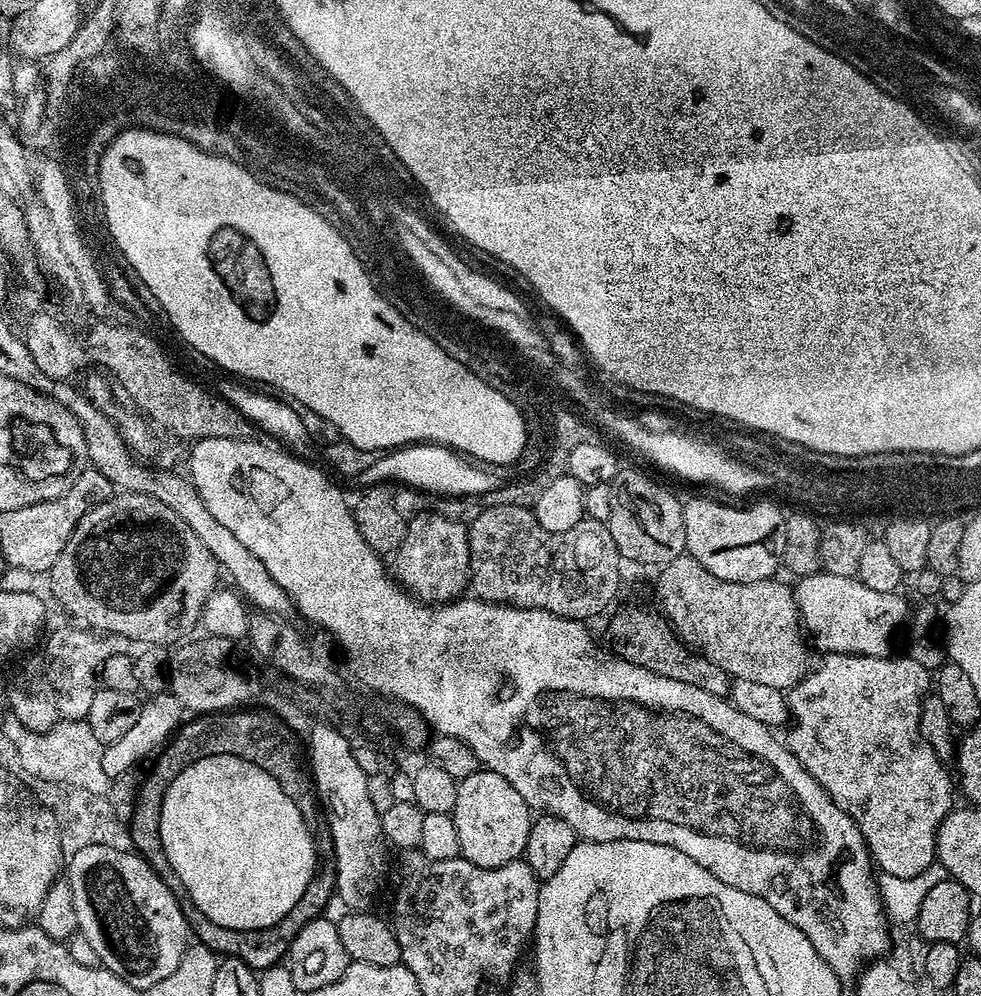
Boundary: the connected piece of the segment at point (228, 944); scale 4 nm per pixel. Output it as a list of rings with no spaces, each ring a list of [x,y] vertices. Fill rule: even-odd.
[[[328,862],[325,868],[324,865],[317,867],[315,874],[312,875],[312,881],[308,883],[302,894],[302,898],[298,898],[294,910],[290,910],[290,914],[286,914],[286,918],[282,918],[269,928],[240,930],[240,936],[236,936],[236,940],[208,940],[208,949],[215,952],[220,958],[225,956],[238,958],[254,970],[263,970],[279,964],[287,957],[294,938],[298,938],[298,930],[302,930],[302,926],[306,926],[306,922],[321,919],[327,913],[324,911],[327,910],[328,903],[334,900],[336,895],[336,865]]]

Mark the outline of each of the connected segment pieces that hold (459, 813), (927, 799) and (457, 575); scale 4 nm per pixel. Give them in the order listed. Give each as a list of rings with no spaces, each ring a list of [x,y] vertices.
[[[477,770],[470,774],[470,778],[459,781],[458,798],[450,815],[454,826],[458,826],[460,856],[463,859],[483,868],[493,868],[506,866],[506,862],[523,857],[534,816],[522,794],[518,794],[502,774]]]
[[[829,652],[823,657],[820,665],[813,667],[807,676],[804,676],[794,687],[787,689],[788,715],[790,727],[787,729],[786,743],[788,749],[802,762],[802,766],[815,778],[826,790],[826,794],[835,804],[850,817],[858,826],[858,830],[864,836],[868,847],[868,854],[872,857],[875,867],[880,872],[890,874],[894,878],[914,878],[914,874],[922,874],[934,863],[936,858],[936,831],[940,828],[941,821],[949,812],[953,811],[952,788],[954,792],[954,780],[948,777],[945,761],[940,760],[934,754],[930,742],[922,738],[922,730],[918,726],[920,717],[920,704],[924,697],[929,695],[930,685],[933,683],[933,673],[926,667],[914,662],[907,654],[889,654],[886,656],[860,656],[859,654],[842,654],[841,652]]]
[[[420,510],[408,520],[406,538],[402,538],[402,546],[396,548],[391,560],[391,575],[408,595],[425,604],[449,603],[457,599],[463,593],[460,591],[470,584],[468,524],[455,520],[443,511]]]

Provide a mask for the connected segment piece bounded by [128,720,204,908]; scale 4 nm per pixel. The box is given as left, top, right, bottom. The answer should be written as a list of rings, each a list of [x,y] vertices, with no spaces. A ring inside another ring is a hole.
[[[192,721],[181,723],[184,729],[184,736],[180,736],[177,740],[174,736],[173,744],[170,740],[163,748],[160,749],[158,755],[151,761],[148,773],[144,776],[144,781],[140,784],[140,789],[136,792],[136,801],[130,805],[131,816],[129,818],[129,832],[132,839],[131,847],[136,855],[141,856],[145,862],[162,878],[162,882],[170,890],[170,894],[174,894],[174,898],[181,908],[184,904],[188,904],[190,894],[186,890],[186,886],[182,886],[182,882],[178,878],[178,874],[174,874],[174,866],[170,866],[170,858],[166,858],[166,850],[162,846],[162,834],[160,833],[160,820],[156,816],[156,812],[162,812],[162,802],[166,790],[170,786],[170,782],[174,782],[176,777],[176,764],[184,764],[184,760],[188,760],[188,756],[192,756],[192,763],[198,762],[196,752],[200,752],[200,744],[204,744],[204,740],[200,740],[200,736],[204,736],[204,728],[200,728],[200,724],[194,724]]]

